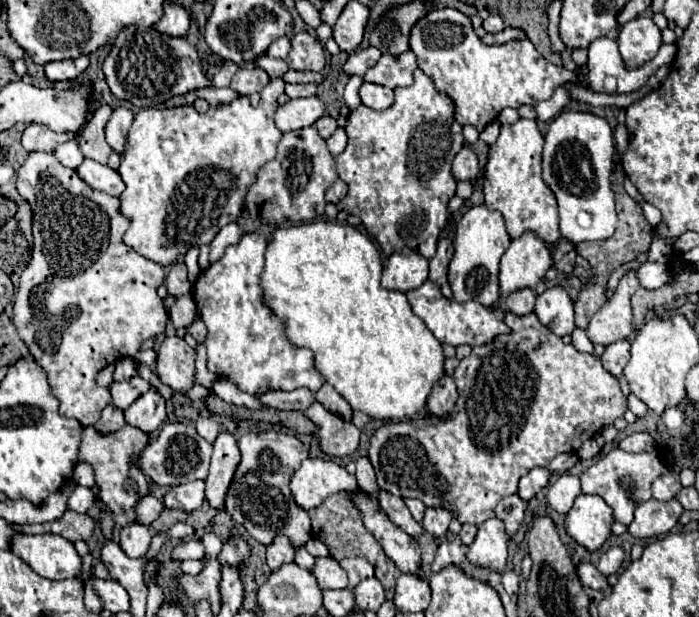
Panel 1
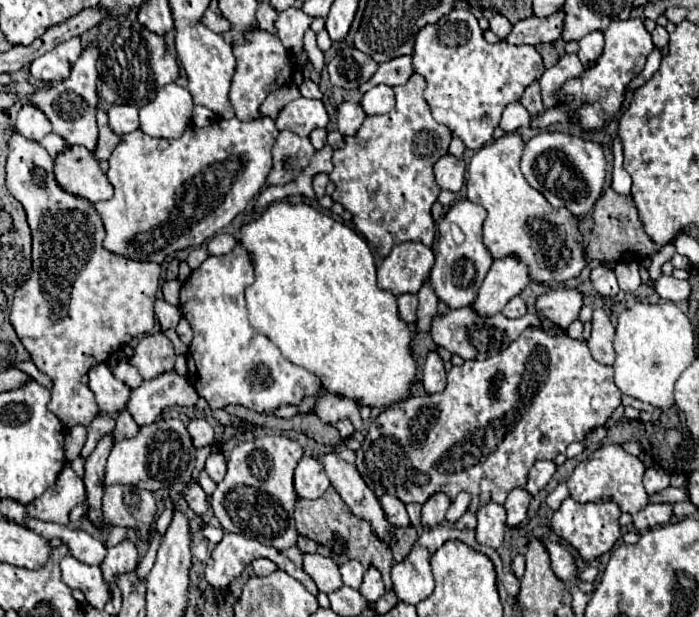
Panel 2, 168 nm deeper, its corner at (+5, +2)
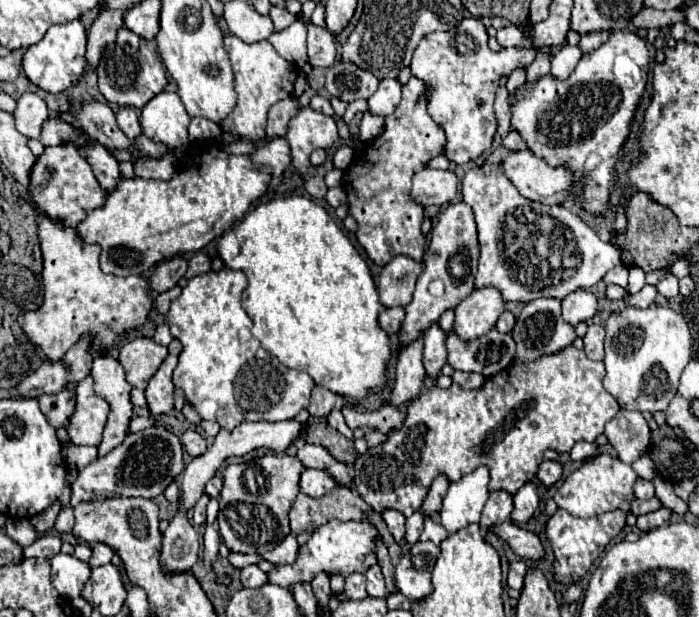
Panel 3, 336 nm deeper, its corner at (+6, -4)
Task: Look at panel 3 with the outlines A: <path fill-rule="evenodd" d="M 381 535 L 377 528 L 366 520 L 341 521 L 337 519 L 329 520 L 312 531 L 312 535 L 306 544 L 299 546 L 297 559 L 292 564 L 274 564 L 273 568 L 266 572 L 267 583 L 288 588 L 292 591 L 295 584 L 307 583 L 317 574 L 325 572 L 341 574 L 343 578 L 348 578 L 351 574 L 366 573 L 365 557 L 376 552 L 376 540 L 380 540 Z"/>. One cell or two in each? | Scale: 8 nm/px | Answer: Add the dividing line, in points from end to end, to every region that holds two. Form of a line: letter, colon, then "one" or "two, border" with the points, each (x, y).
A: one

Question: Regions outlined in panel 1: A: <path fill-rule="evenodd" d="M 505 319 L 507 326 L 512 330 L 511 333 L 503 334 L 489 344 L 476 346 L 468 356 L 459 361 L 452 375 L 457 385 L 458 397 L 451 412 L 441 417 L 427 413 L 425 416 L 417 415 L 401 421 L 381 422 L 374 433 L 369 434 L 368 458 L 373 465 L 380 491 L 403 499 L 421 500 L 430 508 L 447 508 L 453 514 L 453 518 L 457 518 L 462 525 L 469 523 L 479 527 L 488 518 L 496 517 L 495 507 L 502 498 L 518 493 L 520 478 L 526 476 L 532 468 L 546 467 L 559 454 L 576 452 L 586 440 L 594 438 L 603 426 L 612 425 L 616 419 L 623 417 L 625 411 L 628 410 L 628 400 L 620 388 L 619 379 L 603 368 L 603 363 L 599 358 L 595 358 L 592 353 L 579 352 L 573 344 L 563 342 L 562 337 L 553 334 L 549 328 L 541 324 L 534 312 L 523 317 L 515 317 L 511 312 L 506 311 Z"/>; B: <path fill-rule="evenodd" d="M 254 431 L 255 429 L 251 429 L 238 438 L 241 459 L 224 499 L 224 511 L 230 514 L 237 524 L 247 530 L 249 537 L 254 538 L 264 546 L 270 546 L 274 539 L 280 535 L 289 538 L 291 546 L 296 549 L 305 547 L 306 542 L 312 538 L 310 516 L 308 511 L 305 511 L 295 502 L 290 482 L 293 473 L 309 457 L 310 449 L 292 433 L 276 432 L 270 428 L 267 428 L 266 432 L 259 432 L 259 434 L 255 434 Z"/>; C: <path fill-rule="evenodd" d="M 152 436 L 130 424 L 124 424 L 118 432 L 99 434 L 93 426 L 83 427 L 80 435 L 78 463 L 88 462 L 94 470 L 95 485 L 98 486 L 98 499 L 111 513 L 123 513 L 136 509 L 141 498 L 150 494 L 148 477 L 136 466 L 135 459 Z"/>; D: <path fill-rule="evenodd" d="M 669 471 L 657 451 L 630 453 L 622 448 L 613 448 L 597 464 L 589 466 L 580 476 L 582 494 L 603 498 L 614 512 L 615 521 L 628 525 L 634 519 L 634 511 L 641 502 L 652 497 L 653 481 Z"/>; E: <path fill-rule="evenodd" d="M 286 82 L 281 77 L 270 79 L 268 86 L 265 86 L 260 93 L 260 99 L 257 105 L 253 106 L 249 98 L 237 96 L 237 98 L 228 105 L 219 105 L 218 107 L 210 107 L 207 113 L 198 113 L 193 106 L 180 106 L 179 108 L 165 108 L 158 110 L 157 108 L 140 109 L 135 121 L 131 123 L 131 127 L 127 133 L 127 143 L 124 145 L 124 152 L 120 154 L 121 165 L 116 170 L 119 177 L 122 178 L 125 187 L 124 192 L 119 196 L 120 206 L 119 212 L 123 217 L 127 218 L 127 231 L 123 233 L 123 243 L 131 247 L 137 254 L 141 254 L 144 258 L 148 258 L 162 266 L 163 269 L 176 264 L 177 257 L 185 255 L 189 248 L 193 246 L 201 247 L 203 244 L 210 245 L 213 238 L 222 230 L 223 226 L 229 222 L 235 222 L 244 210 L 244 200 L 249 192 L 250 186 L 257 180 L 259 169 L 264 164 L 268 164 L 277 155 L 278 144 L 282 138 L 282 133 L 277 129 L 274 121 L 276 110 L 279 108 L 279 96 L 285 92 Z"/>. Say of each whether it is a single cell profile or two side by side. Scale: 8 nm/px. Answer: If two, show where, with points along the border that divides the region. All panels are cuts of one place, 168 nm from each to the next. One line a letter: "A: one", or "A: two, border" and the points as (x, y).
A: one
B: one
C: one
D: one
E: one

